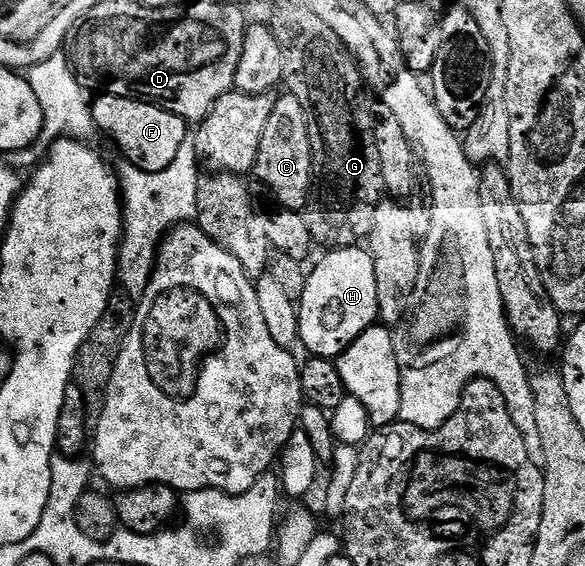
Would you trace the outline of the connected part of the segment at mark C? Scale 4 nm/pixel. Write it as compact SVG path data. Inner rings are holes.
M282 94L272 106L272 115L264 125L264 134L260 138L260 154L254 163L253 175L257 183L266 187L267 193L278 199L277 203L293 212L302 212L310 203L314 187L314 159L312 142L308 134L308 122L304 106L295 96Z

